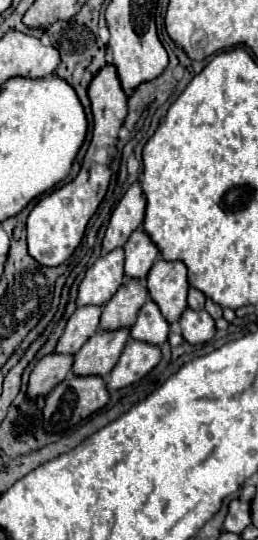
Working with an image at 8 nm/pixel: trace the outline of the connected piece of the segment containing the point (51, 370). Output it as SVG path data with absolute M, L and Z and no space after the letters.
M55 351L45 355L35 365L35 369L29 377L27 395L33 395L33 399L47 395L57 383L61 383L65 379L65 375L71 371L71 367L73 367L73 355L55 353Z

